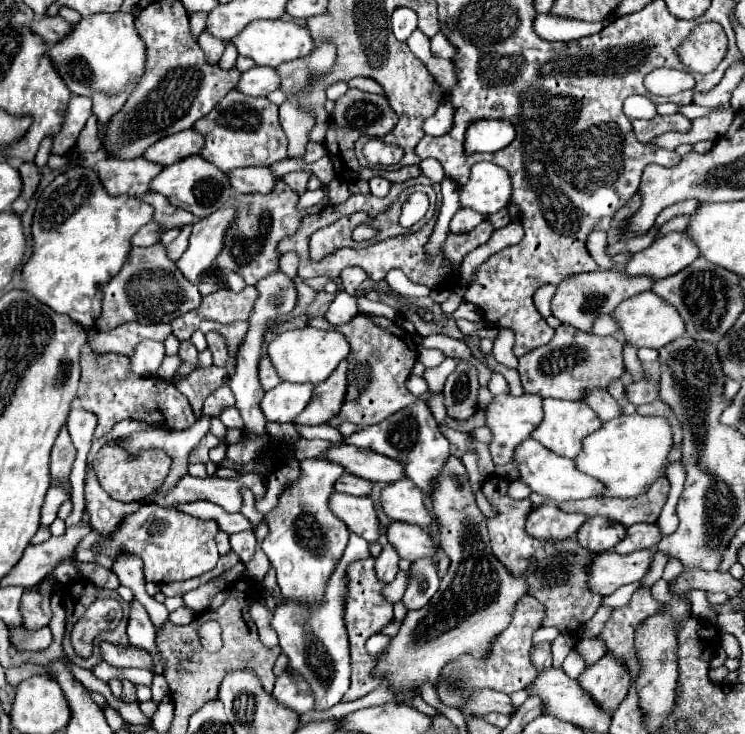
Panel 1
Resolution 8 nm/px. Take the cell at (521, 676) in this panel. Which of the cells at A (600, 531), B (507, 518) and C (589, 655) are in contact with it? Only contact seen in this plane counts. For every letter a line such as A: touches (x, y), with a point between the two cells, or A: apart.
A: apart
B: touches (542, 604)
C: apart

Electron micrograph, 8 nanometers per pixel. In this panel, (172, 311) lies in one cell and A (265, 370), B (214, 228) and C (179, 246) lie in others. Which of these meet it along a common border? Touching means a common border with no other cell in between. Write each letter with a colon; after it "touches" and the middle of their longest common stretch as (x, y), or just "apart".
A: apart
B: touches (183, 274)
C: touches (166, 254)

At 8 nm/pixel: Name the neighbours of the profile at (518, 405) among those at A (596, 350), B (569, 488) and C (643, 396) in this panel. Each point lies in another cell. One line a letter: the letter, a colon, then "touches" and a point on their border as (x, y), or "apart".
A: touches (533, 393)
B: touches (517, 446)
C: apart

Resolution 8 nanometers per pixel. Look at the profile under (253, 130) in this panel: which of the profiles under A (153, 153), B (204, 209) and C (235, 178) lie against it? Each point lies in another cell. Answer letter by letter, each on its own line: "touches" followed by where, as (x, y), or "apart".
A: touches (202, 138)
B: touches (211, 164)
C: touches (247, 166)

